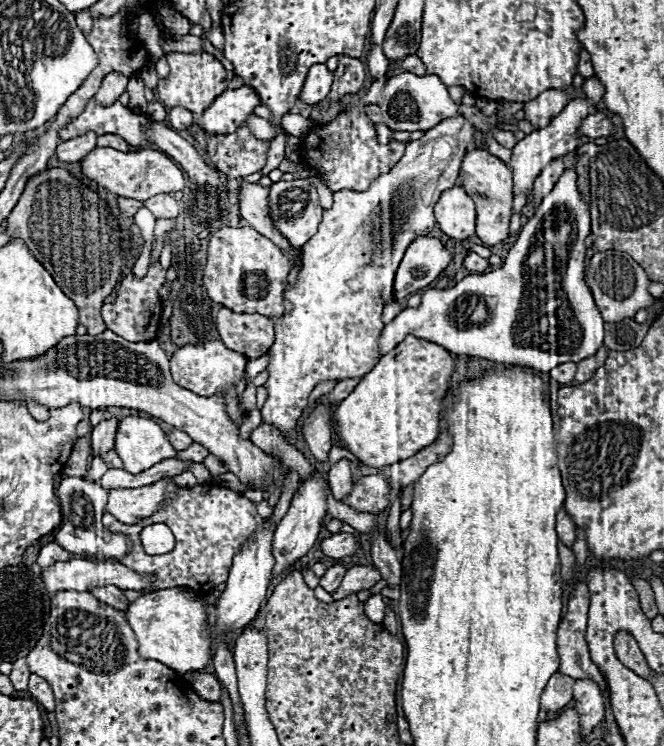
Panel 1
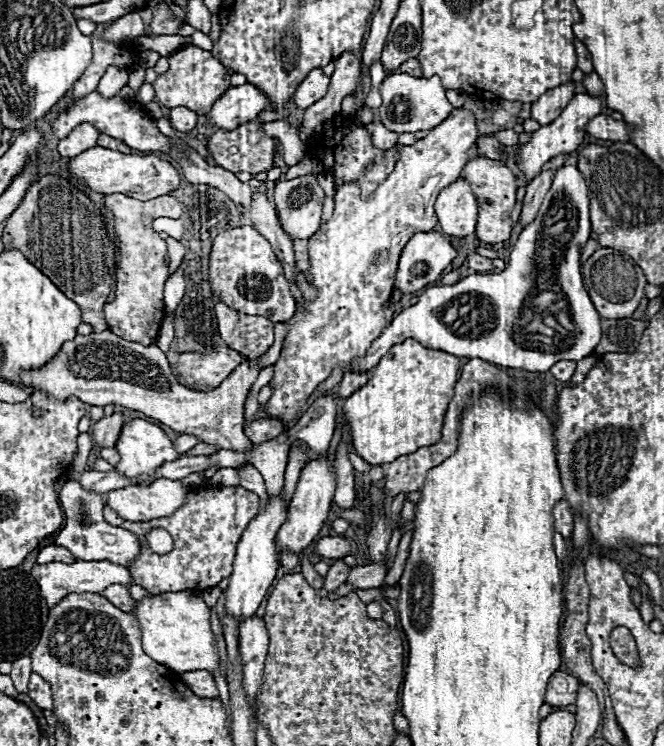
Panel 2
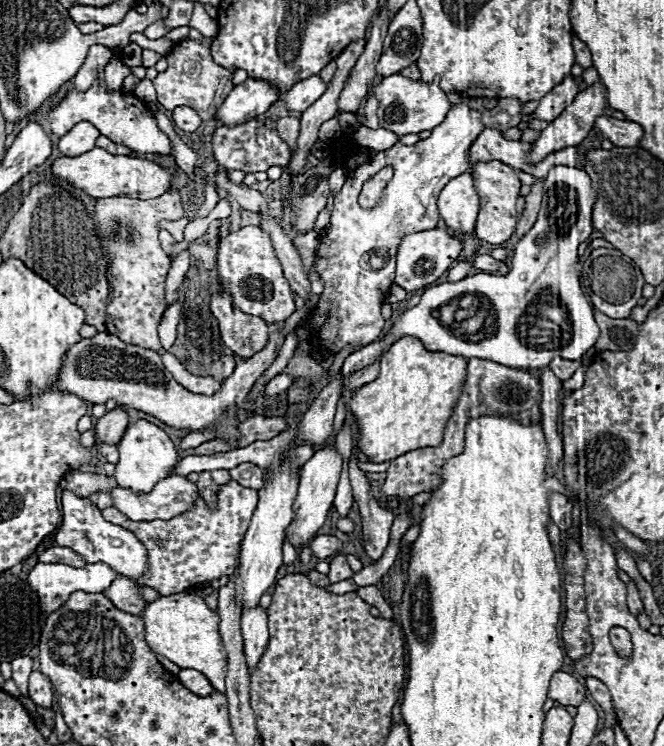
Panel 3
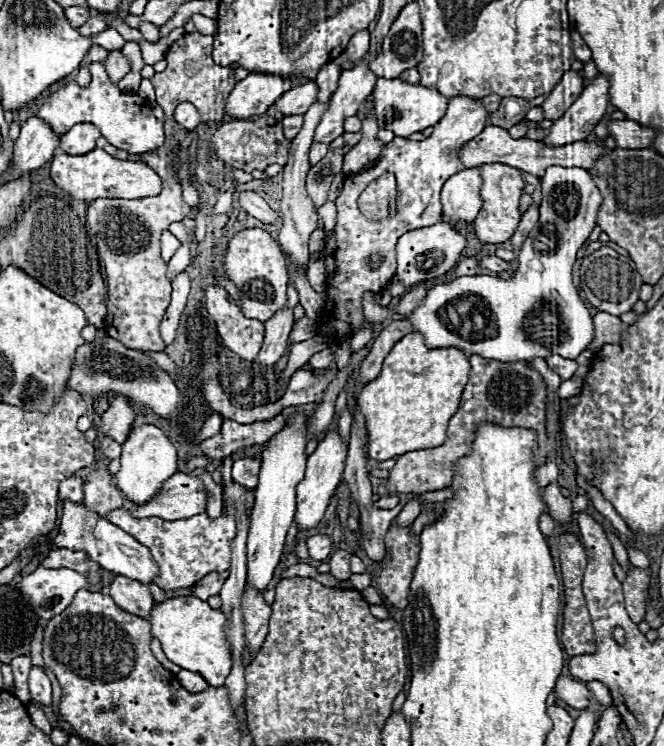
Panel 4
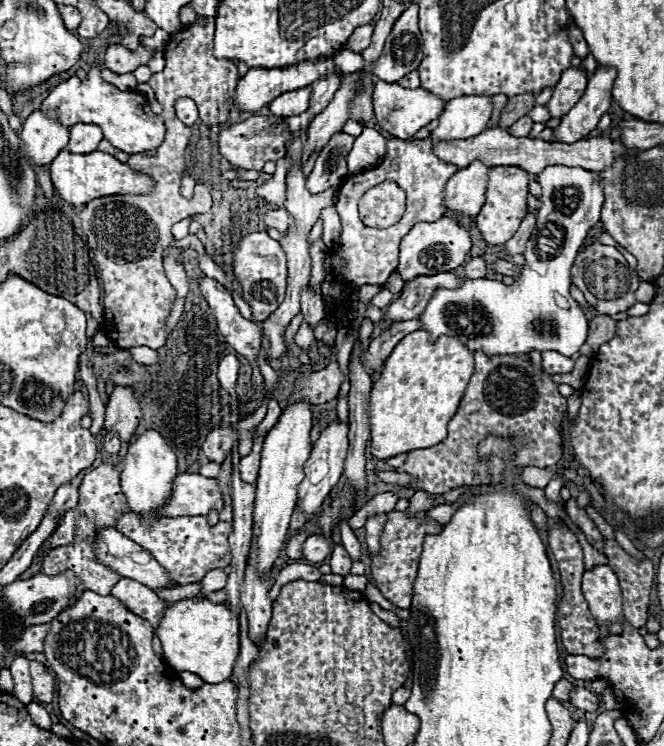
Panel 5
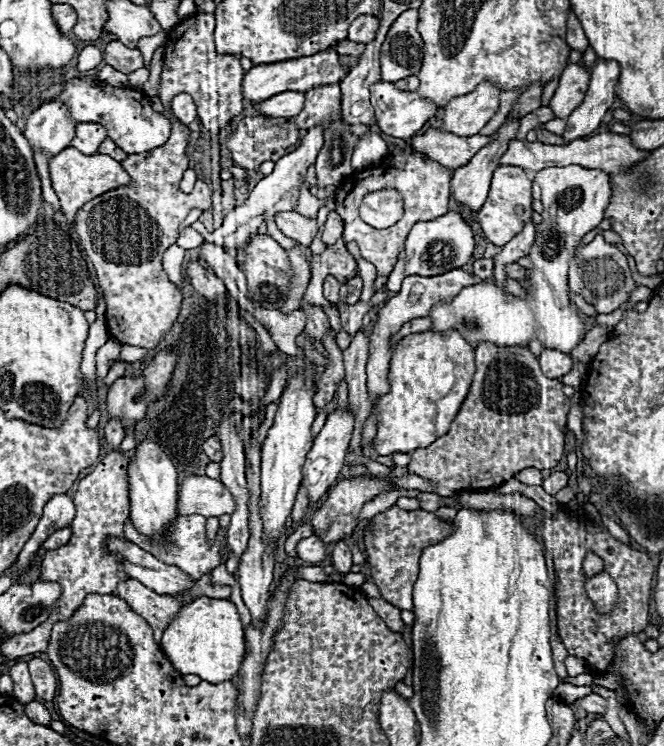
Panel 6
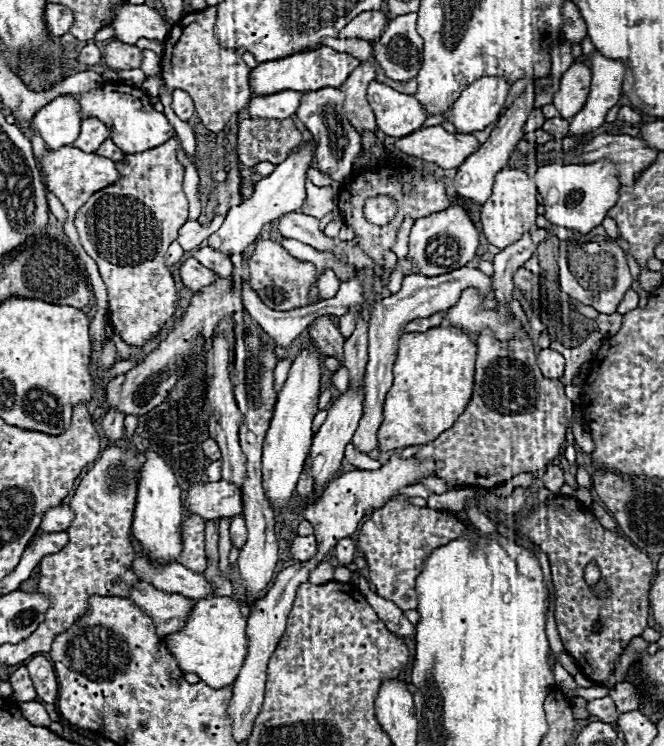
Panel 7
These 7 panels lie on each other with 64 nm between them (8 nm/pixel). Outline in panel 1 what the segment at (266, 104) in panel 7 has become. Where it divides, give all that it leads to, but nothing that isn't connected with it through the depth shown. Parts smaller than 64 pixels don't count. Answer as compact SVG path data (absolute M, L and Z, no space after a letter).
M314 64L306 76L306 82L302 86L300 92L300 100L304 104L314 104L320 102L322 98L326 98L326 94L330 92L334 74L326 68L326 64Z

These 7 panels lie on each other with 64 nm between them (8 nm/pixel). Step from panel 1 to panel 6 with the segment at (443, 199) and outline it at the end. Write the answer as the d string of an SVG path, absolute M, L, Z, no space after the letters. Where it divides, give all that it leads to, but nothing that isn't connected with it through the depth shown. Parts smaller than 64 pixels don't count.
M520 118L506 120L492 136L492 140L476 152L468 164L454 170L450 182L450 194L456 202L466 204L470 210L480 210L488 198L490 180L494 170L500 166L500 158L504 156L508 144L516 138Z

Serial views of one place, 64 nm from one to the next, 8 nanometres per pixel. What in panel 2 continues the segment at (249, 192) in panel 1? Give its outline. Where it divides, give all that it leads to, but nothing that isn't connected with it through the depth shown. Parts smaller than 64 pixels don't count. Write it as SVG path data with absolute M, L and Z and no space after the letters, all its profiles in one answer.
M256 192L252 206L246 208L246 216L252 220L254 228L272 244L282 268L284 268L284 276L288 280L294 280L294 284L298 284L298 274L300 270L296 268L296 258L294 258L294 248L292 248L292 240L290 236L284 232L284 228L278 222L274 204L268 202L266 194Z

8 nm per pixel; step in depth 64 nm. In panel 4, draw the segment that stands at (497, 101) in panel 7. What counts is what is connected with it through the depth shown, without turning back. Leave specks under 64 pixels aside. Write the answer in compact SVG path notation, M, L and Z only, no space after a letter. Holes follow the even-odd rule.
M468 96L452 98L448 102L446 114L434 126L434 132L426 140L414 142L414 140L396 136L392 142L384 146L374 166L358 174L346 176L344 188L340 196L336 198L338 224L332 238L334 244L326 244L324 248L328 288L326 288L326 302L322 308L320 322L328 326L332 340L350 338L358 330L368 328L368 326L376 328L376 324L368 322L362 316L362 294L366 290L378 294L386 288L386 284L396 272L396 242L402 234L416 230L418 226L432 226L442 220L440 190L450 176L464 170L464 166L454 156L458 148L462 148L468 140L476 138L486 128L486 118L488 118L488 110L478 98L468 98ZM386 172L396 176L398 192L402 194L396 204L398 214L382 222L370 222L360 214L356 200L370 182L374 182Z

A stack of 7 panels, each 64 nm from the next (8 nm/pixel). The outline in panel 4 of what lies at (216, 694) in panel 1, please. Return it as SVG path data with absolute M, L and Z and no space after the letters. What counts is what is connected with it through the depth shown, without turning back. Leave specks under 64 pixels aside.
M180 670L178 672L178 680L182 682L182 686L190 692L202 692L208 688L206 680L200 676L200 674L194 674L194 672L188 672L188 670Z

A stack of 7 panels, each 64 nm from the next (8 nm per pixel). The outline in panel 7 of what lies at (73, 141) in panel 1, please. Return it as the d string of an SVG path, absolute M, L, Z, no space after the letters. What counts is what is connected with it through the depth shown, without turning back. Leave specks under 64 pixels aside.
M86 118L82 122L80 136L72 146L78 146L80 150L86 150L86 154L94 154L108 138L110 138L110 132L108 132L104 122L100 122L98 118Z

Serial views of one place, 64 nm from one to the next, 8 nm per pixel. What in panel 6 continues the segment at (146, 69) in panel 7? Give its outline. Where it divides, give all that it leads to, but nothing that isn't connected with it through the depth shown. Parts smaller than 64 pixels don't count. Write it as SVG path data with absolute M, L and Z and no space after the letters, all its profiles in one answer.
M164 32L162 34L156 34L154 38L142 38L142 42L138 42L138 50L142 52L144 64L146 64L148 70L150 70L150 64L152 64L154 50L160 48L160 46L164 46L164 42L166 42L166 34Z

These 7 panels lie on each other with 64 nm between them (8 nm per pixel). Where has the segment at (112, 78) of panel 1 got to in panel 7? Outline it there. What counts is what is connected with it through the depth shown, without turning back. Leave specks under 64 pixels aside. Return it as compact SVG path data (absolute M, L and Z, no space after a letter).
M114 40L106 46L106 64L118 70L136 70L142 64L142 50Z

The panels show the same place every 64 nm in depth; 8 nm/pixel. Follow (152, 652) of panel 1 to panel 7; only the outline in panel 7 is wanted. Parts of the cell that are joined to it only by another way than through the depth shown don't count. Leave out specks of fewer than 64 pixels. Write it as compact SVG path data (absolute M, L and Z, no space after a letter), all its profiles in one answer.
M228 596L204 598L194 606L186 626L166 636L166 642L184 672L194 672L212 688L232 686L248 654L246 618L240 612L240 602Z

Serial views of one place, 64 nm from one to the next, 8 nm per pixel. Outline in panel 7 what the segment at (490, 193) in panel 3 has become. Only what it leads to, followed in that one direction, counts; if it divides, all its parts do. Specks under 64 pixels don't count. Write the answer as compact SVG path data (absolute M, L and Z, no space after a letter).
M504 168L502 172L498 172L494 190L492 190L490 198L482 204L482 210L480 210L482 230L488 238L488 242L494 244L496 248L504 250L510 244L518 242L526 232L532 232L536 228L536 216L538 216L536 206L538 206L536 184L524 170Z

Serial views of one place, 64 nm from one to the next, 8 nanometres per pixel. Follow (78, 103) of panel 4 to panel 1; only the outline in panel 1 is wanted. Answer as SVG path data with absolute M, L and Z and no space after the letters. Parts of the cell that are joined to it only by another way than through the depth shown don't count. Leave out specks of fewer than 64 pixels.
M90 98L84 112L60 128L60 138L74 138L74 134L82 134L82 130L94 130L98 136L118 134L130 146L148 148L152 140L146 136L146 124L148 118L144 114L122 106L118 100L104 106L96 102L96 98Z

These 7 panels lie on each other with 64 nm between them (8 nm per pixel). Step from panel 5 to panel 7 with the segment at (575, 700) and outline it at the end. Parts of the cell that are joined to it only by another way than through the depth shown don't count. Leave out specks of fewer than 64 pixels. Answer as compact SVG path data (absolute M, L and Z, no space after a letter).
M606 696L606 698L598 698L598 700L592 700L588 704L588 710L592 716L598 716L602 722L610 722L610 724L616 724L618 718L620 718L620 712L616 710L616 704Z

